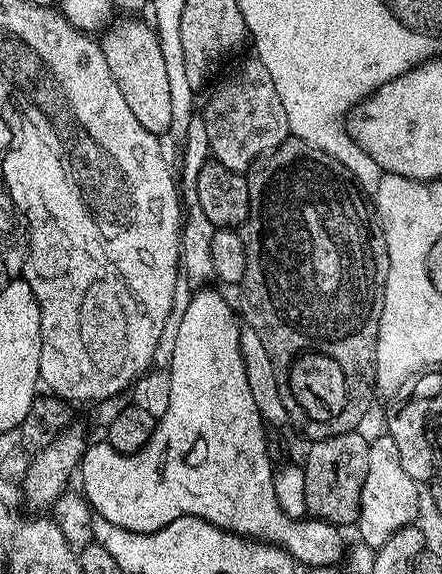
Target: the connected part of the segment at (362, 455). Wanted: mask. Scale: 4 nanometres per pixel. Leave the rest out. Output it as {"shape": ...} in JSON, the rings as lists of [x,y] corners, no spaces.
{"shape":[[[349,430],[340,436],[319,438],[306,454],[304,472],[304,500],[306,514],[319,522],[329,522],[339,528],[353,527],[360,512],[360,496],[364,476],[368,476],[368,452],[371,439],[358,430]]]}

